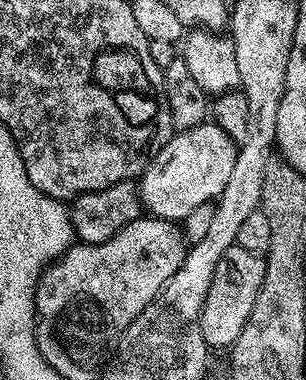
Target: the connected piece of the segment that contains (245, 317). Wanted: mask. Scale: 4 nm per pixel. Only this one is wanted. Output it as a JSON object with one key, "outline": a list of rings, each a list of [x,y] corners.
{"outline":[[[237,245],[229,247],[225,256],[217,260],[217,268],[213,272],[213,284],[209,284],[209,292],[205,296],[202,310],[199,311],[201,336],[206,340],[208,347],[234,347],[237,336],[241,336],[249,320],[249,312],[253,312],[257,292],[261,292],[266,267],[267,263],[260,255],[245,252],[245,248]]]}

